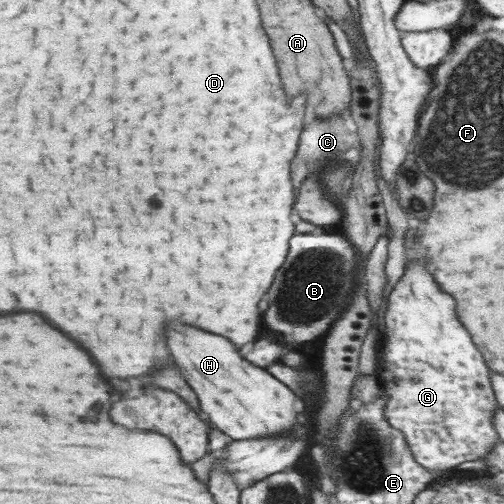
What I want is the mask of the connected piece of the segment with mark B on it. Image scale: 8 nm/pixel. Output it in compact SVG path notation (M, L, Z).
M299 232L291 241L285 268L277 274L277 284L269 290L271 308L265 320L273 333L297 350L304 342L327 336L357 289L357 259L356 247L342 233Z

